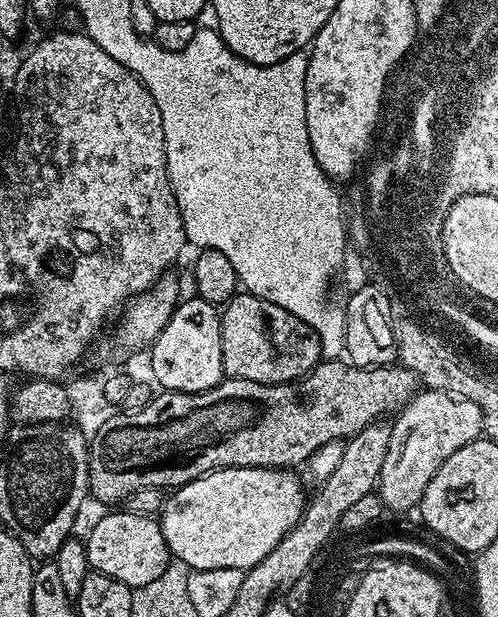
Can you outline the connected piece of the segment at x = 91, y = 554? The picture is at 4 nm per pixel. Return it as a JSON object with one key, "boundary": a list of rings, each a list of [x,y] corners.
{"boundary":[[[127,509],[113,510],[103,517],[86,539],[86,546],[91,570],[106,573],[131,588],[157,580],[170,560],[166,537],[162,537],[159,522],[151,515],[140,515]]]}

